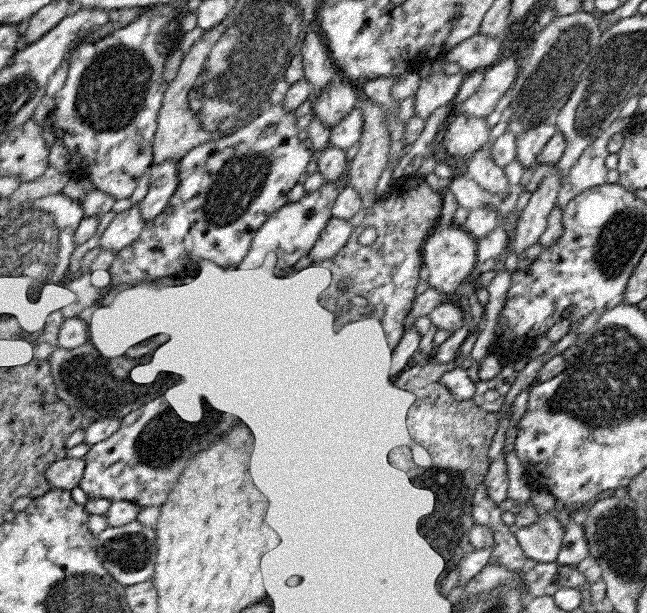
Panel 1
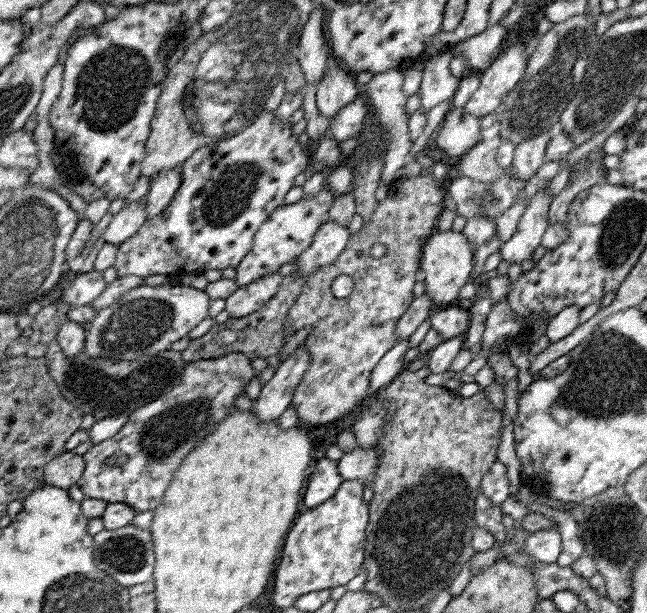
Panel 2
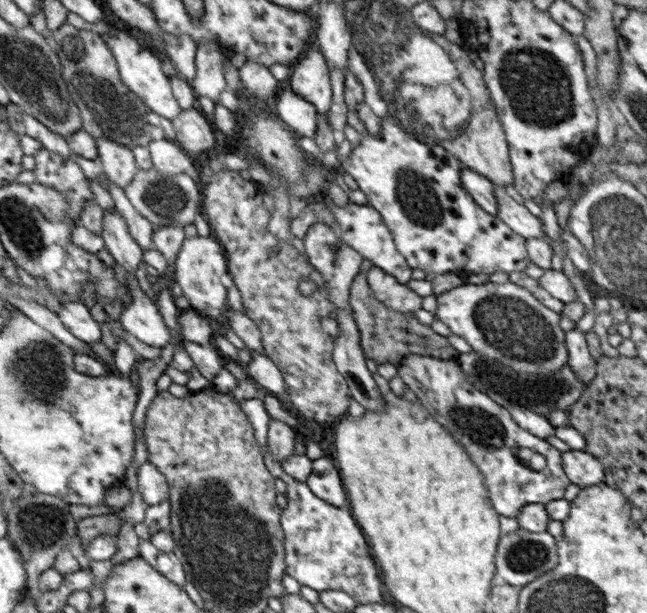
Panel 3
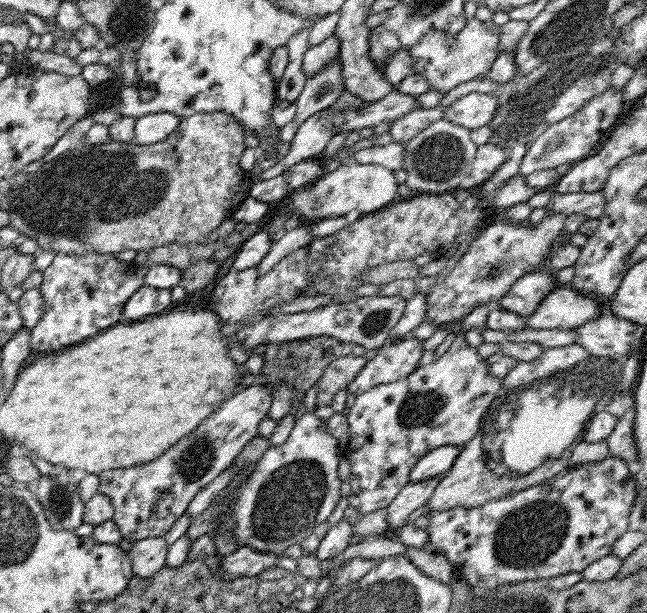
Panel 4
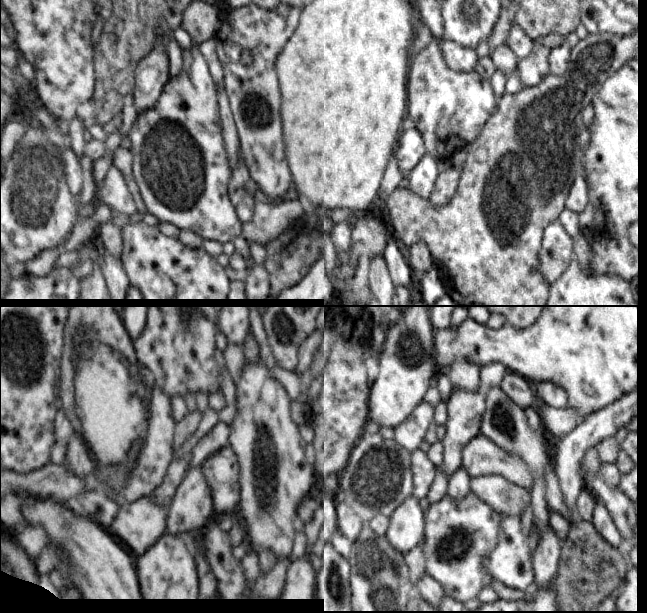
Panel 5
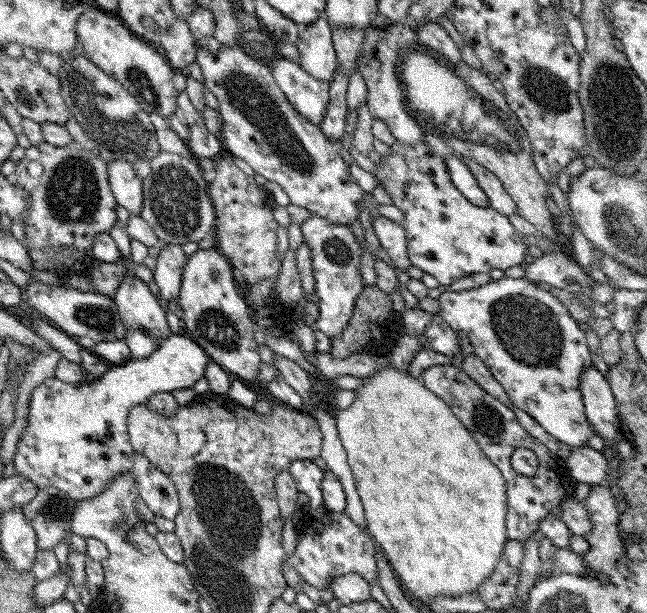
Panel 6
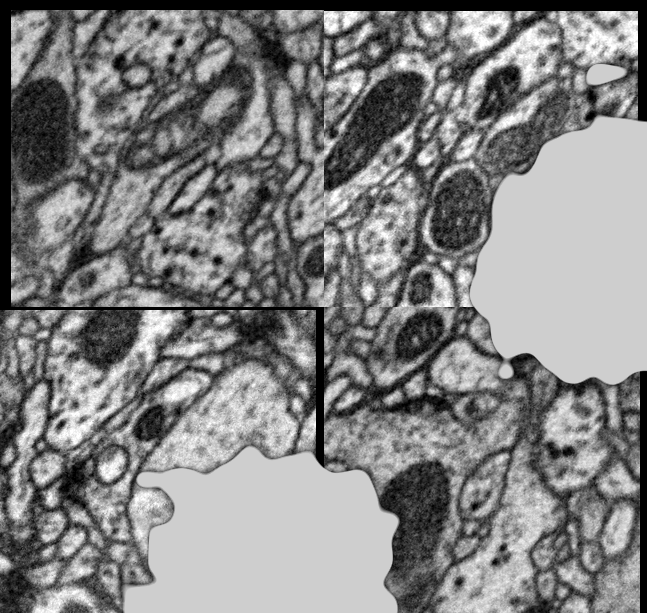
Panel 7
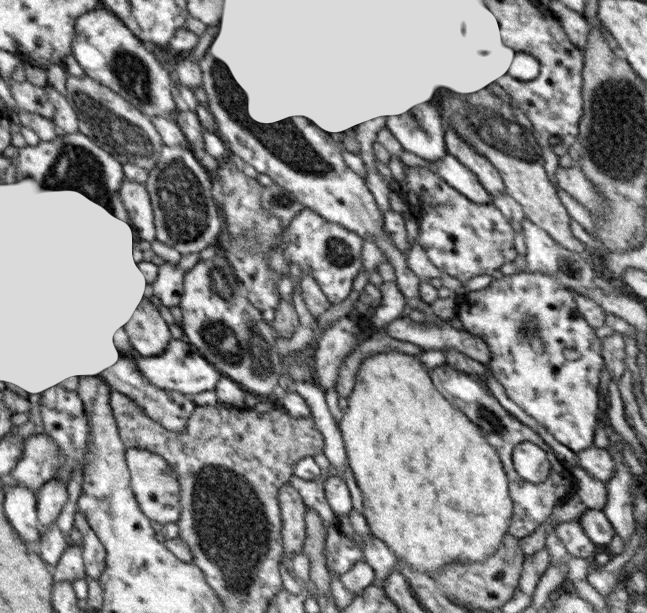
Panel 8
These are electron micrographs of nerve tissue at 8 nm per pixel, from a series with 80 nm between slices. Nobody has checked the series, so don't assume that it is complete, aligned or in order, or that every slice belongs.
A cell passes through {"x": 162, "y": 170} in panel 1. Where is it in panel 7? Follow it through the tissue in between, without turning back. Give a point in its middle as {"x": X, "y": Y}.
{"x": 196, "y": 187}

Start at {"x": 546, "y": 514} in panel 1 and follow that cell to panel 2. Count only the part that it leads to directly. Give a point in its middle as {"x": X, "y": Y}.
{"x": 544, "y": 546}

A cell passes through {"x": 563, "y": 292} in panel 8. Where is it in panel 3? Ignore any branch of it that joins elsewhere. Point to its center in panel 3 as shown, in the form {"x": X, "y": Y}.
{"x": 500, "y": 321}

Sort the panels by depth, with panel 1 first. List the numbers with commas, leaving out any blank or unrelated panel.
1, 2, 3, 4, 5, 6, 7, 8

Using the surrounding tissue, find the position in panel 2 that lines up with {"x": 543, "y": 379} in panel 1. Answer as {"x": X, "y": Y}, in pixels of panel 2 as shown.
{"x": 543, "y": 379}

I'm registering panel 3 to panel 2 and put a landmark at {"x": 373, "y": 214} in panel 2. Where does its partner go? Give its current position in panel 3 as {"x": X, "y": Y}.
{"x": 273, "y": 214}

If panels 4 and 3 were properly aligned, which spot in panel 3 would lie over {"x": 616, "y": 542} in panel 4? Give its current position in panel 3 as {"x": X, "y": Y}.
{"x": 542, "y": 1}

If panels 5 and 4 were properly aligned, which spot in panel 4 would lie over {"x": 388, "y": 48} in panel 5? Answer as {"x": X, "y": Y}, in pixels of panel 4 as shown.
{"x": 66, "y": 376}

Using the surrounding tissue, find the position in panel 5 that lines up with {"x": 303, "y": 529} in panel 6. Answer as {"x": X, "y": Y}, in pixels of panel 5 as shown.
{"x": 457, "y": 133}

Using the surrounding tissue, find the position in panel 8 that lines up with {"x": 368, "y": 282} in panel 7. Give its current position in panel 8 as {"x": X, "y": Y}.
{"x": 269, "y": 272}

